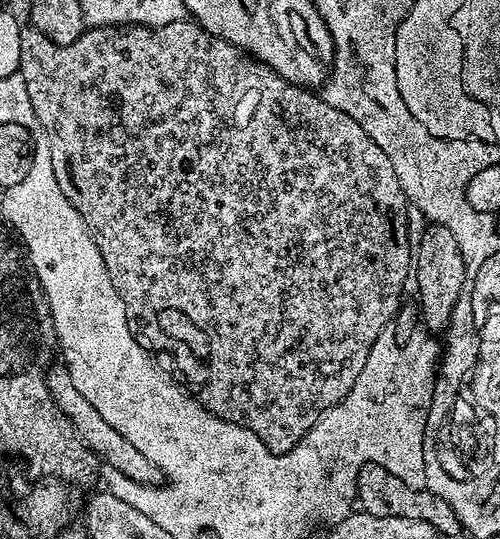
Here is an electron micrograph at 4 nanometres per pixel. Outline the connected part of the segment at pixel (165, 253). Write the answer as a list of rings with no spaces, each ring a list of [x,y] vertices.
[[[178,17],[162,27],[142,27],[140,25],[114,25],[112,27],[90,26],[81,36],[70,43],[56,43],[43,33],[32,29],[22,30],[21,33],[21,69],[19,72],[25,78],[25,88],[29,98],[35,106],[39,123],[53,130],[51,147],[58,156],[69,159],[69,175],[73,178],[73,187],[81,194],[79,206],[85,216],[85,222],[89,224],[97,241],[97,247],[104,257],[107,271],[113,284],[125,302],[126,308],[134,316],[141,315],[147,310],[153,314],[155,322],[161,326],[161,331],[169,339],[177,343],[185,343],[185,347],[197,358],[197,363],[185,363],[181,371],[197,386],[196,398],[202,407],[208,409],[212,415],[218,415],[220,419],[226,419],[229,423],[238,423],[253,431],[267,444],[270,449],[278,453],[289,451],[299,440],[310,431],[326,411],[332,409],[337,403],[349,395],[349,391],[355,385],[356,378],[367,364],[367,357],[371,356],[372,346],[386,326],[392,324],[398,318],[397,310],[401,307],[401,298],[405,295],[405,282],[410,281],[411,272],[415,267],[415,252],[413,253],[413,239],[409,236],[409,202],[410,196],[402,179],[397,176],[395,165],[387,157],[387,153],[381,148],[381,143],[369,136],[369,131],[363,129],[359,121],[355,121],[347,113],[335,109],[316,90],[303,87],[299,83],[293,83],[285,79],[275,68],[271,68],[261,59],[254,57],[247,50],[242,50],[236,44],[219,35],[213,35],[207,28],[189,17]]]

